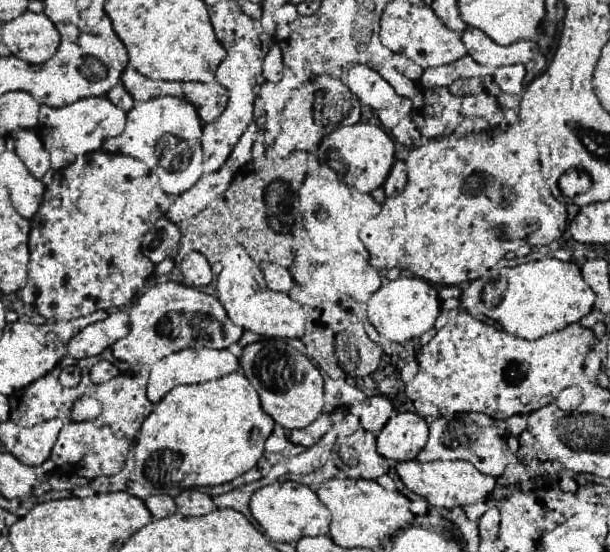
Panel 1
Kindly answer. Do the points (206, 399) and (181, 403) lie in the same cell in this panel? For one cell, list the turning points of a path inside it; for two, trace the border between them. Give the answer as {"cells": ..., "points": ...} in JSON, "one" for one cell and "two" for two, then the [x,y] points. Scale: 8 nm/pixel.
{"cells":"one","points":[[193,404]]}

